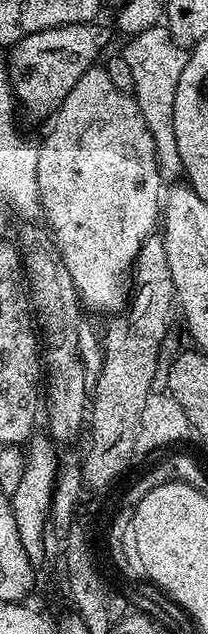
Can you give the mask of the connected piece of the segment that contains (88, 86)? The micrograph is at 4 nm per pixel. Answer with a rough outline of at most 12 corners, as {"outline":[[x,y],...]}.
{"outline":[[105,68],[38,145],[81,304],[121,310],[160,225],[156,144]]}

